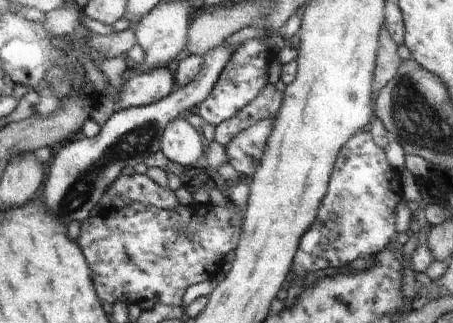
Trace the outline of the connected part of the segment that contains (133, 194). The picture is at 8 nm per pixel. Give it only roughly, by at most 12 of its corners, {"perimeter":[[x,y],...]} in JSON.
{"perimeter":[[146,174],[120,175],[104,193],[98,208],[112,199],[178,209],[170,188]]}

